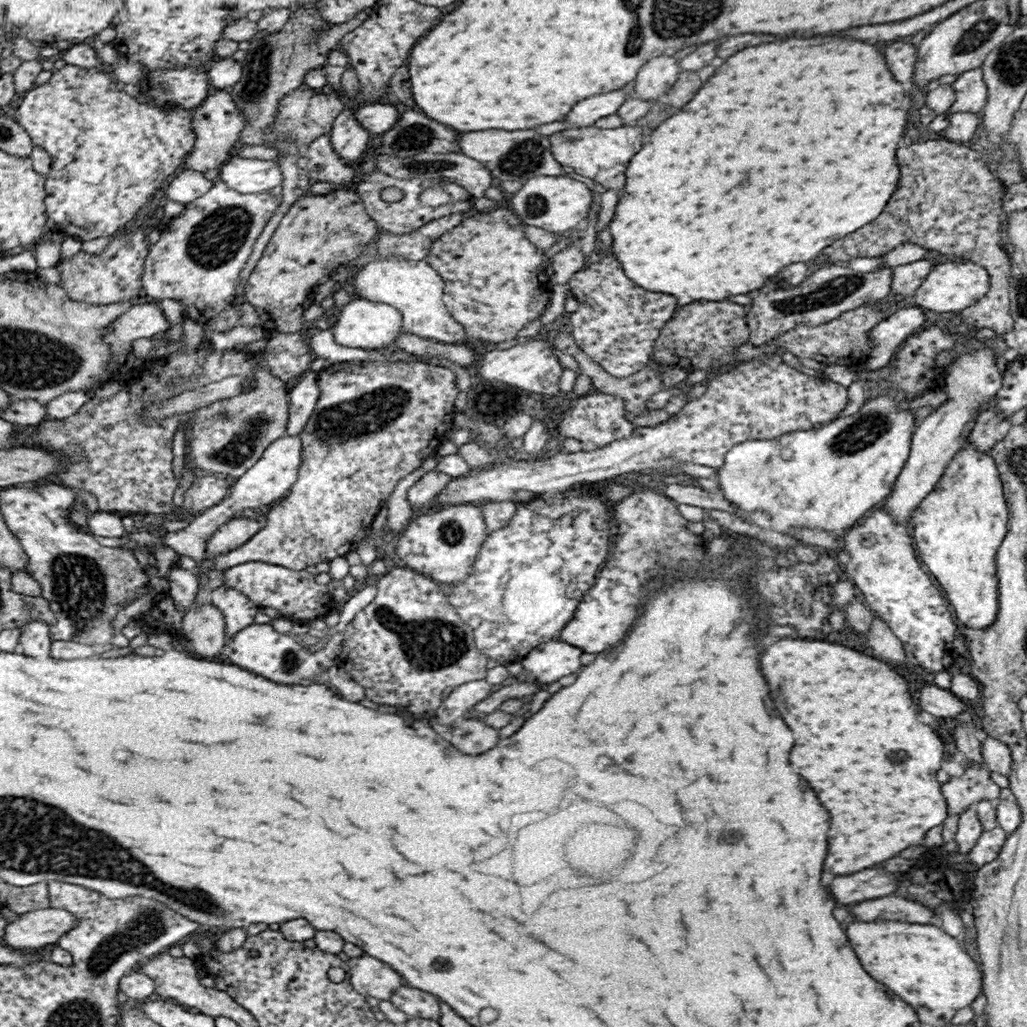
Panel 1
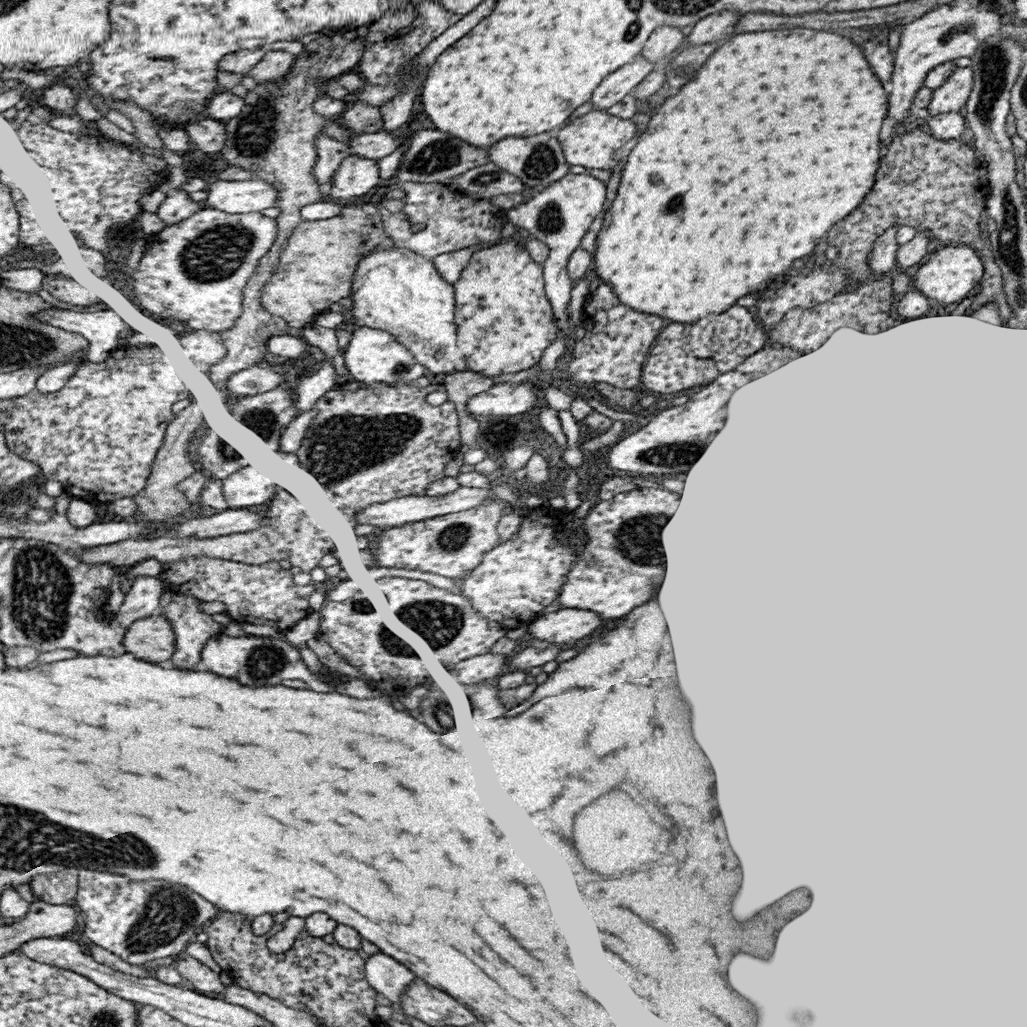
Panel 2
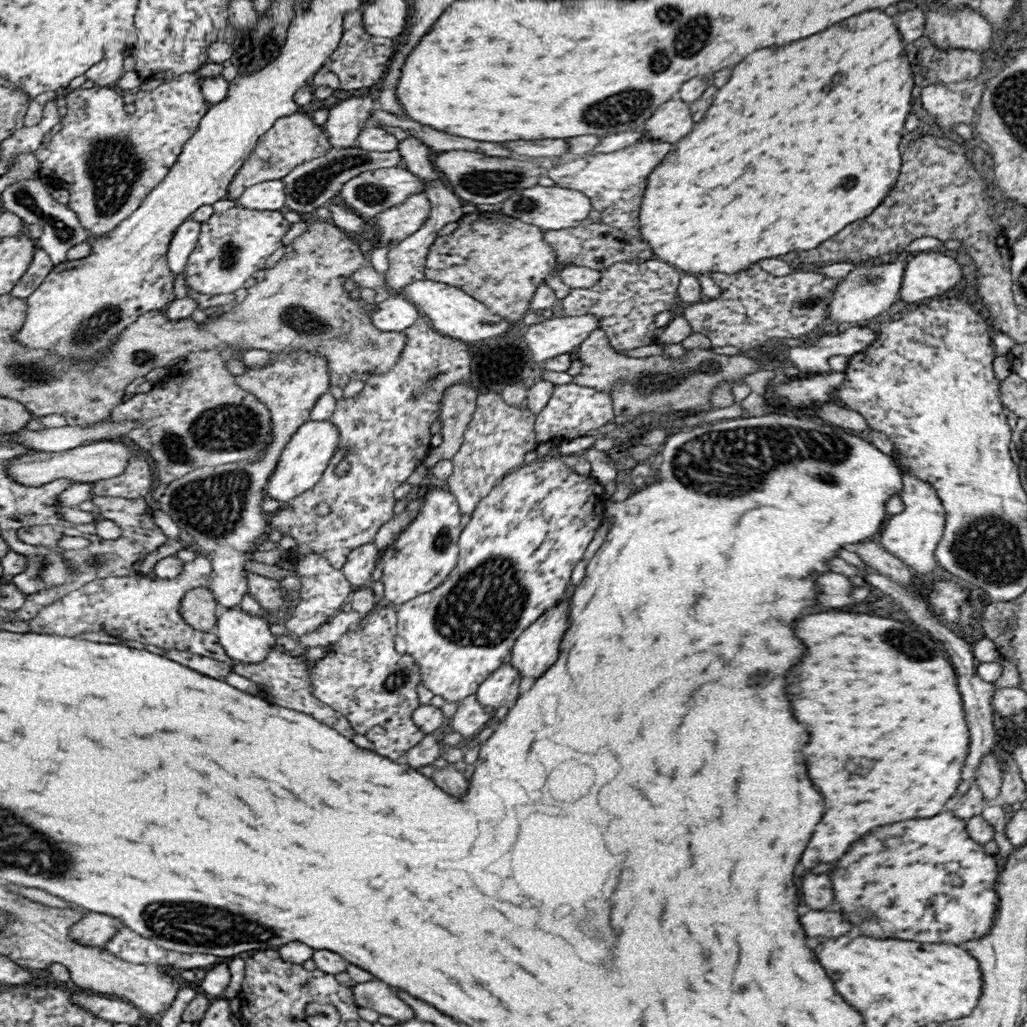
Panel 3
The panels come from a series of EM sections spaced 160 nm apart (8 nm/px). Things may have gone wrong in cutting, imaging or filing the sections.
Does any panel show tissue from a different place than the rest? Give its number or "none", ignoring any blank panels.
none

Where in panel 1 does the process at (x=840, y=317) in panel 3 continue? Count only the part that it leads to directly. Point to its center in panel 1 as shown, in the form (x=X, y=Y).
(x=906, y=279)

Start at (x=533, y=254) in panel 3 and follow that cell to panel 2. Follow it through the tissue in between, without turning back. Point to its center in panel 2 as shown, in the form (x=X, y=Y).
(x=502, y=322)

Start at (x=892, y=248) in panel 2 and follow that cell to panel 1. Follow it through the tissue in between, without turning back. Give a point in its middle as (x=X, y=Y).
(x=833, y=290)

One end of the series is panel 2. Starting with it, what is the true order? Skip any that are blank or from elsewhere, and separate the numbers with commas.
2, 1, 3

